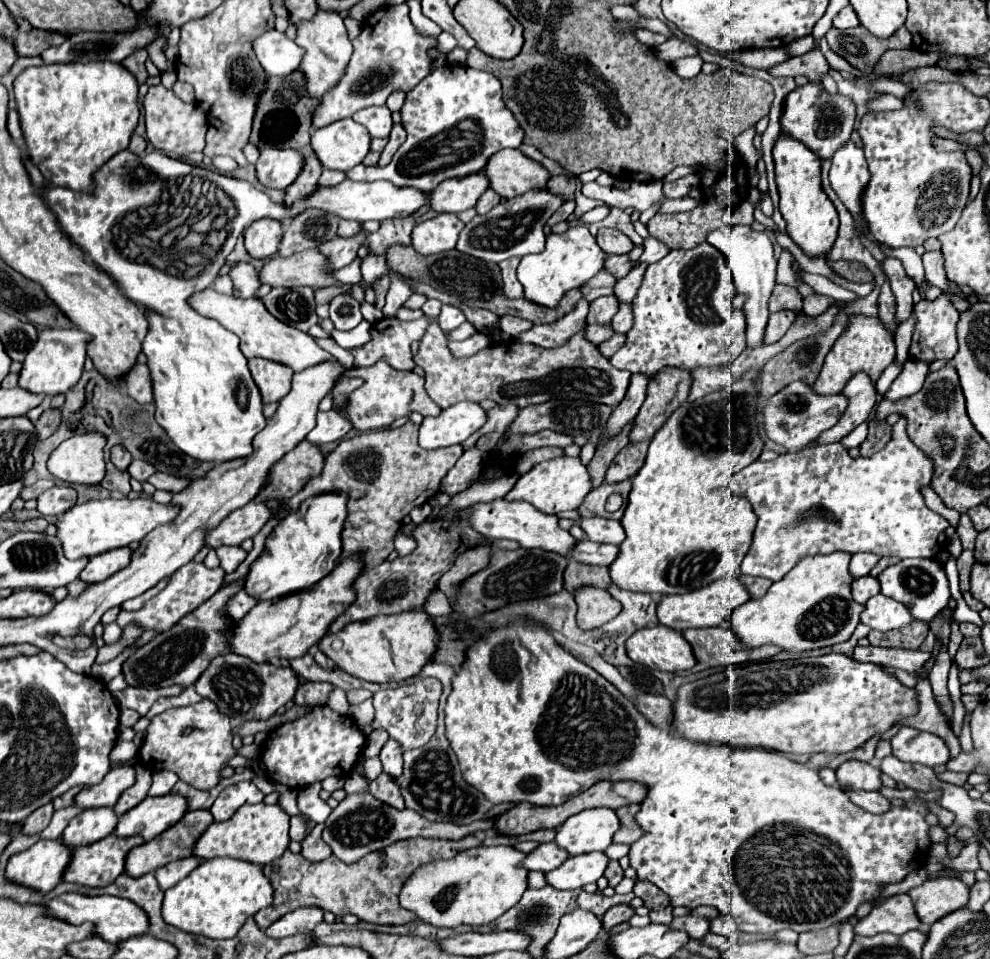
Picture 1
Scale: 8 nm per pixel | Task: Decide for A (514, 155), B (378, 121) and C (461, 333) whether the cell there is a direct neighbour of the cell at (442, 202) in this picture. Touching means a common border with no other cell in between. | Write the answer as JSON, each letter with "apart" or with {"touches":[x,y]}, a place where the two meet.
{"A":{"touches":[487,178]},"B":"apart","C":"apart"}

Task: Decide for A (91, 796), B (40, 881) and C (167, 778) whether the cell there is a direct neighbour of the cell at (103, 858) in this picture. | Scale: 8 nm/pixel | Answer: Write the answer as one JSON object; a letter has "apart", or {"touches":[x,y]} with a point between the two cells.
{"A":"apart","B":{"touches":[68,864]},"C":"apart"}

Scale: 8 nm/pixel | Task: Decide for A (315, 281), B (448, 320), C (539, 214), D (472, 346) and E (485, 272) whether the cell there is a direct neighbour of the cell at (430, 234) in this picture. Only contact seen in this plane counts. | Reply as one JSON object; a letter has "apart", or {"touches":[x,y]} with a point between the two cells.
{"A":"apart","B":"apart","C":{"touches":[459,235]},"D":"apart","E":{"touches":[430,254]}}

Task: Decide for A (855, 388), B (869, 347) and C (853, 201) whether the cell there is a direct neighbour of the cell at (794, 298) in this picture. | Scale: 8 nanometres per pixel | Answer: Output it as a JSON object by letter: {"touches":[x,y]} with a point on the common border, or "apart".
{"A":"apart","B":"apart","C":"apart"}

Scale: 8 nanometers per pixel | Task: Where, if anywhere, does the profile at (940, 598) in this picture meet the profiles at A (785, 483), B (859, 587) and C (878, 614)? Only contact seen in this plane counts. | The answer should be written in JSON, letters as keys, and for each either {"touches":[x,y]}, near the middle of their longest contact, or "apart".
{"A":{"touches":[918,557]},"B":{"touches":[879,584]},"C":{"touches":[899,602]}}

